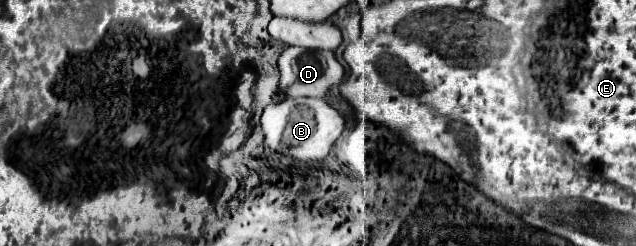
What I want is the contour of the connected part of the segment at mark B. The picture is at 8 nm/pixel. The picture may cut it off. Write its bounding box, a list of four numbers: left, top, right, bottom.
[262,98,344,160]

